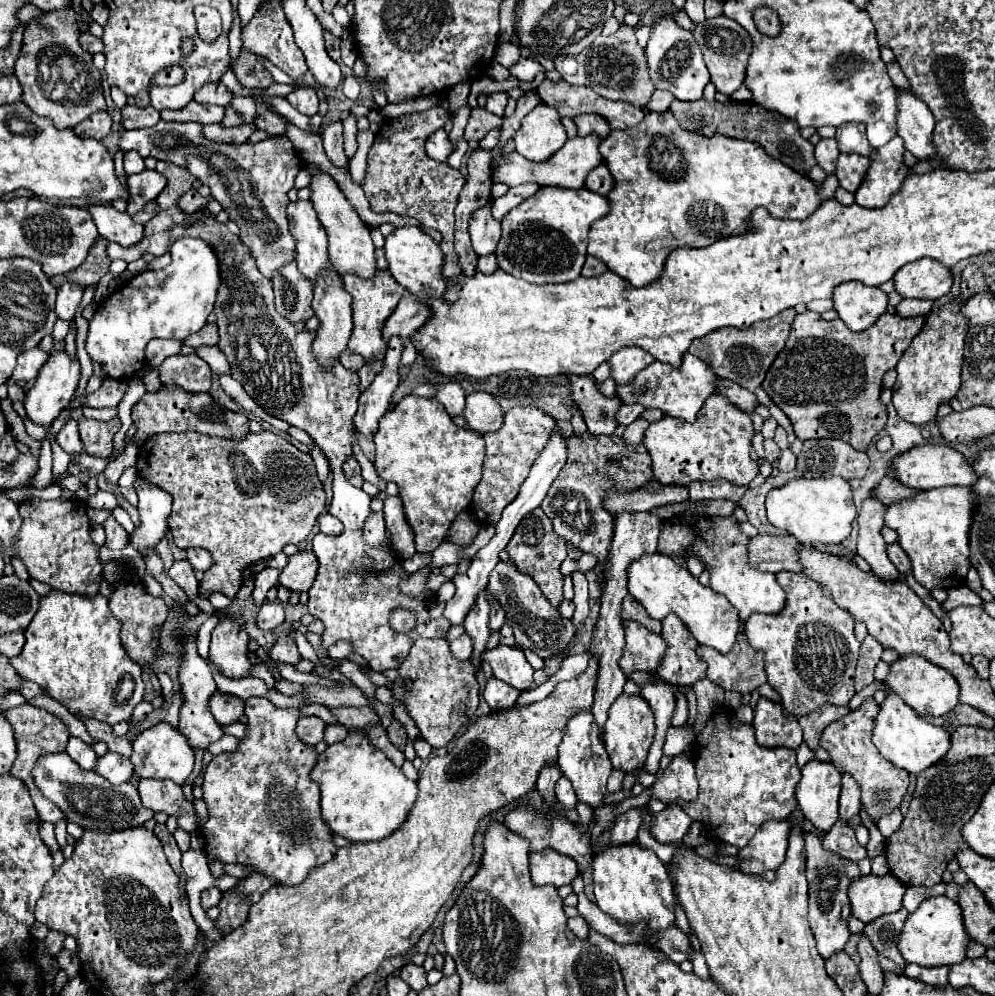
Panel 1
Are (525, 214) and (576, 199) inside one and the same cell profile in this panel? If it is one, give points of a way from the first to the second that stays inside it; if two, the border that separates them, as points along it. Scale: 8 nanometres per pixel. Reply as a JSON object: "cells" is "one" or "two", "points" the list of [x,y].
{"cells":"one","points":[[548,206]]}

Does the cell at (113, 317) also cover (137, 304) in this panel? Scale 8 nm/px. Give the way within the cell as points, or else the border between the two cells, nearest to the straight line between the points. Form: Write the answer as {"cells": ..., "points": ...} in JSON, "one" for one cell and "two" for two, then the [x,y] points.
{"cells":"one","points":[[122,306]]}

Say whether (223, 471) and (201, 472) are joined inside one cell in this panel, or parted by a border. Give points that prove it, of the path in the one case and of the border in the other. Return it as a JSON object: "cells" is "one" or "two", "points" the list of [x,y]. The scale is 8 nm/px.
{"cells":"one","points":[[218,477]]}

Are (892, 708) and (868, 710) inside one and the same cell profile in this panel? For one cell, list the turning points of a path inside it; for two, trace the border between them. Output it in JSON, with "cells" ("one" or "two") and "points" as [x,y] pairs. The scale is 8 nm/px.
{"cells":"two","points":[[880,705],[880,713],[876,718],[872,742],[882,756],[893,762],[894,766],[906,770],[909,774]]}

